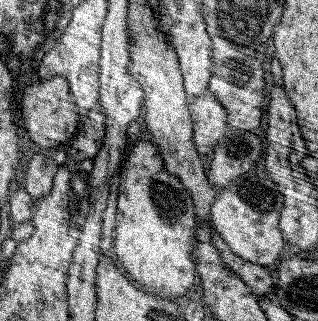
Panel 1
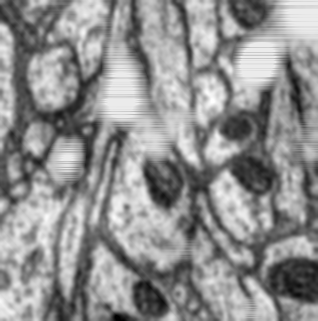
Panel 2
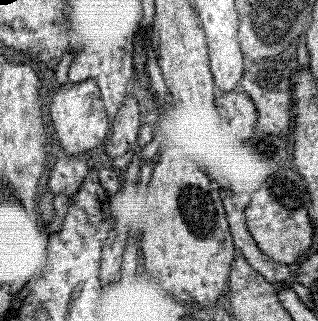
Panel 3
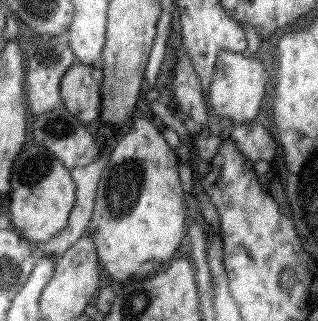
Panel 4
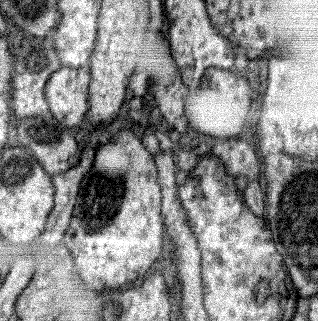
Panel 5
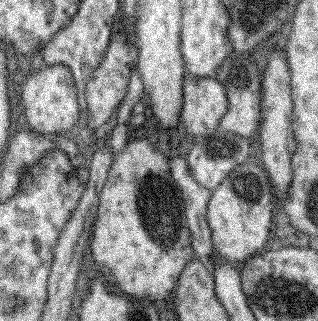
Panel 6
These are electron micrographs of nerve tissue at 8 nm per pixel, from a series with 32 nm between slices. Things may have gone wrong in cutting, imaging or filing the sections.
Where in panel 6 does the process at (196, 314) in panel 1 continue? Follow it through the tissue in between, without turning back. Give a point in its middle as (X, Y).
(168, 320)

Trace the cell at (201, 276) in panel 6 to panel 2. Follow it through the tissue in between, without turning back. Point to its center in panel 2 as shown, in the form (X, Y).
(214, 279)

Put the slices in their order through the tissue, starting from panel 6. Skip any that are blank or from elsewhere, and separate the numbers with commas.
6, 5, 4, 3, 2, 1

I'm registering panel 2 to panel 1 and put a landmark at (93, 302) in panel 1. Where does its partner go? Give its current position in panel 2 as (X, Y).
(80, 269)

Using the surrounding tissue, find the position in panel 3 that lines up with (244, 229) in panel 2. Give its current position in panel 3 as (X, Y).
(281, 250)

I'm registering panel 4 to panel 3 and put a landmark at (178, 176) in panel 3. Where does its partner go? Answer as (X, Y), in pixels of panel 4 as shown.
(142, 148)

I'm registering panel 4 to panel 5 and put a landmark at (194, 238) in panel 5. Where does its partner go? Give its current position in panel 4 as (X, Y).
(216, 225)

